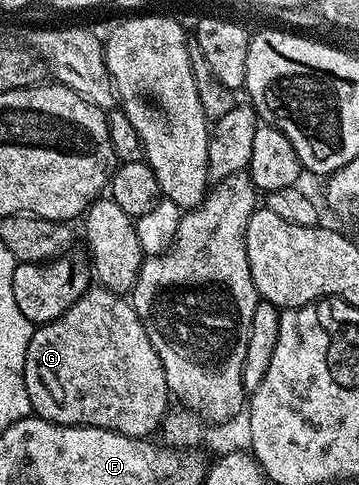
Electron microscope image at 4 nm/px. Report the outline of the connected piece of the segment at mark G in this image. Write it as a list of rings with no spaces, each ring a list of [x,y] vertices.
[[[98,285],[88,289],[72,307],[65,309],[65,313],[61,313],[61,317],[57,317],[48,323],[40,323],[32,330],[31,340],[25,353],[23,380],[25,381],[25,389],[29,393],[32,412],[38,418],[48,419],[51,423],[63,423],[67,427],[104,427],[107,431],[131,435],[134,439],[150,436],[152,434],[150,431],[158,429],[159,422],[162,421],[163,414],[167,411],[167,399],[169,400],[165,369],[161,365],[161,357],[157,357],[157,353],[137,317],[137,313],[124,296],[114,295],[112,291],[107,291],[104,287]]]

